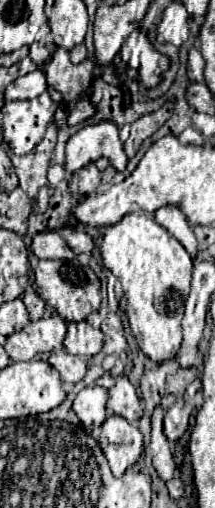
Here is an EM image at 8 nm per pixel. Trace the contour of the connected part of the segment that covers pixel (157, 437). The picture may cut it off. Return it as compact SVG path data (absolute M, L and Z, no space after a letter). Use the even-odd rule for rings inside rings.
M158 405L152 413L150 453L152 453L152 463L154 463L154 469L158 471L158 475L164 481L170 481L176 465L174 465L174 457L172 457L172 451L170 451L170 443L168 443L164 431L162 431L162 415L164 415L164 409Z

